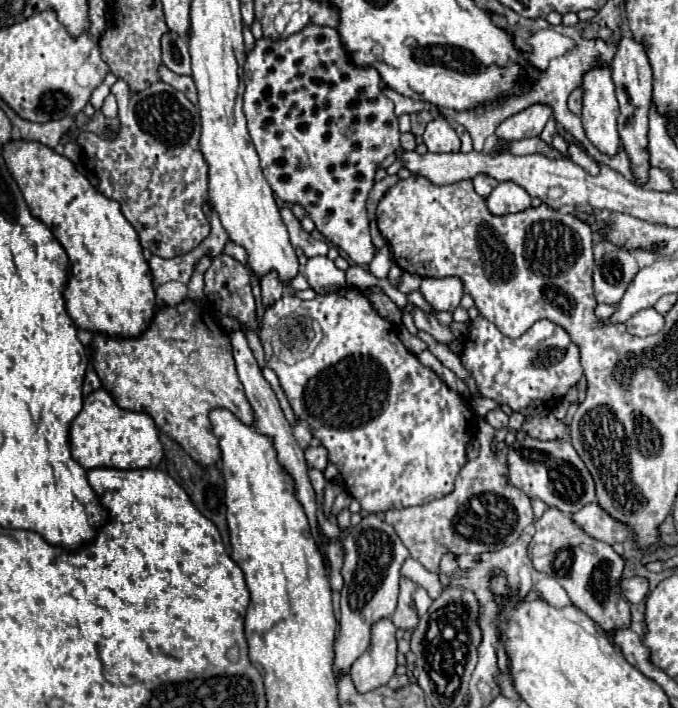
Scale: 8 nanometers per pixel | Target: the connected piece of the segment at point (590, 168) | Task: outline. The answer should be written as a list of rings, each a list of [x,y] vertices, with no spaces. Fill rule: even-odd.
[[[570,144],[570,146],[568,146],[568,152],[570,152],[570,158],[572,158],[578,166],[582,166],[588,174],[594,174],[594,176],[600,174],[600,166],[598,166],[598,164],[580,148],[580,146]]]

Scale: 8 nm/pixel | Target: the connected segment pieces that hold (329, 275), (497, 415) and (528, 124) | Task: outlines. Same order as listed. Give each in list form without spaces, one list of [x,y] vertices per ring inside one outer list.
[[[314,256],[308,258],[304,266],[304,278],[308,280],[310,288],[318,294],[338,292],[346,286],[346,274],[334,266],[334,262],[326,256]]]
[[[498,408],[498,410],[492,410],[492,412],[488,412],[488,416],[486,416],[486,420],[488,420],[488,424],[494,428],[494,430],[500,430],[500,428],[504,428],[506,424],[508,424],[508,416]]]
[[[536,104],[532,108],[526,108],[524,112],[518,112],[516,116],[510,116],[496,128],[496,136],[500,140],[522,140],[522,138],[534,138],[542,132],[546,122],[550,120],[552,110],[548,106]]]

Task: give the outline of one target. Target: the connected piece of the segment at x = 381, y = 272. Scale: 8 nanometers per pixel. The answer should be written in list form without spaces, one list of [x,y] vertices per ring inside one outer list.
[[[384,246],[376,256],[374,256],[374,260],[370,262],[370,272],[374,274],[374,276],[378,276],[378,278],[386,278],[388,276],[388,270],[392,268],[392,254],[390,254],[390,248],[388,246]]]

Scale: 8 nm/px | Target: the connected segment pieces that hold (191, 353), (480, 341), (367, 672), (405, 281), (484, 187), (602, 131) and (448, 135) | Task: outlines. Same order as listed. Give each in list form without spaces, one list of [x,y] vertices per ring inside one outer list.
[[[184,300],[174,308],[162,306],[140,338],[120,340],[94,334],[92,366],[120,408],[148,412],[156,426],[178,442],[194,462],[214,466],[220,460],[220,446],[208,418],[210,410],[226,408],[248,426],[254,424],[254,410],[236,374],[230,336],[222,328],[214,332],[206,322],[202,308],[192,300]]]
[[[482,316],[468,320],[468,340],[464,344],[464,352],[460,354],[460,362],[476,380],[482,396],[506,404],[514,412],[528,408],[536,400],[550,406],[552,402],[564,398],[564,394],[582,378],[576,344],[572,344],[564,328],[550,320],[538,320],[516,340],[504,336]]]
[[[380,618],[372,624],[370,646],[366,652],[354,660],[350,676],[358,692],[370,692],[394,676],[396,670],[396,626],[390,618]]]
[[[404,272],[402,275],[402,280],[398,284],[397,288],[407,294],[413,290],[417,290],[420,287],[422,278],[418,275],[410,274],[408,272]]]
[[[478,174],[472,182],[474,182],[476,192],[478,192],[480,196],[484,196],[484,198],[486,198],[486,196],[492,192],[492,188],[498,184],[492,176],[486,176],[486,174]]]
[[[592,68],[584,76],[584,110],[582,126],[586,138],[606,156],[616,156],[620,150],[620,136],[616,130],[618,104],[614,96],[610,68]]]
[[[436,116],[424,130],[424,144],[430,152],[458,152],[460,138],[444,116]]]

